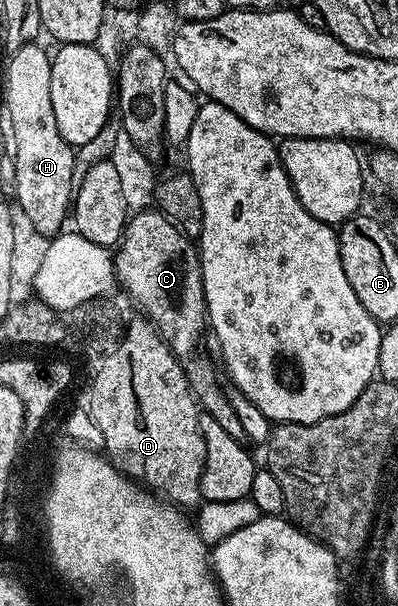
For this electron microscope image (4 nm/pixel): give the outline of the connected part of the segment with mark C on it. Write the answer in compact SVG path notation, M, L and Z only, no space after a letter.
M149 208L135 213L126 223L126 233L114 254L114 276L119 287L130 293L141 313L153 322L163 339L170 345L181 362L188 384L199 407L228 432L236 441L247 441L244 424L232 408L230 394L222 391L214 366L198 351L202 333L207 333L206 297L202 283L202 259L195 243L176 224L172 224L162 211Z

